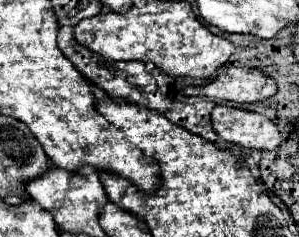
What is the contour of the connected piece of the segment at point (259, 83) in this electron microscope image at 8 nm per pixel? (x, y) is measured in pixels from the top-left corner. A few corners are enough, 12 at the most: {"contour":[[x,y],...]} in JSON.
{"contour":[[251,67],[223,69],[201,95],[257,103],[277,93],[277,83]]}

